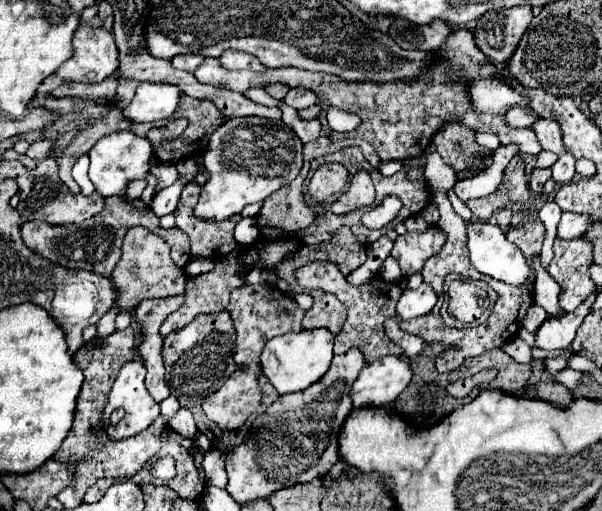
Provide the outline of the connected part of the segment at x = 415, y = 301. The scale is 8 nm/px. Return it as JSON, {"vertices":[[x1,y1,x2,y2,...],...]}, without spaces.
{"vertices":[[421,284,417,290,403,290,403,296,397,304,399,320,413,320,417,316,429,314,437,302,437,296,431,286]]}

